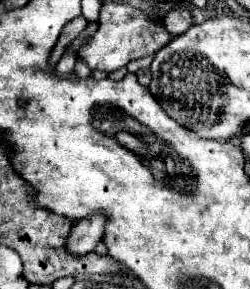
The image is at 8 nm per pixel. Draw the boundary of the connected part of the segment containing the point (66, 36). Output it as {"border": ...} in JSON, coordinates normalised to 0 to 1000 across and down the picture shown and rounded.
{"border":[[[332,55],[292,62],[284,76],[268,76],[268,83],[252,90],[252,111],[244,111],[244,125],[236,125],[220,166],[212,166],[204,187],[196,187],[196,215],[204,215],[204,228],[220,228],[220,221],[236,215],[236,201],[244,201],[252,180],[268,173],[268,159],[276,159],[276,152],[284,152],[284,145],[340,104],[340,90],[348,90],[348,69],[340,69]]]}

